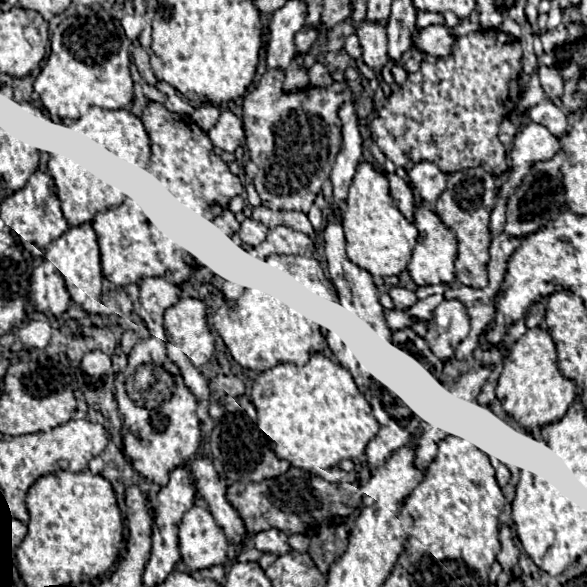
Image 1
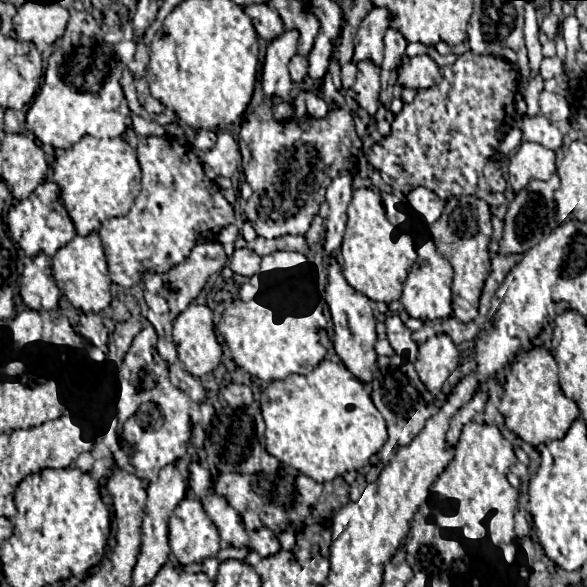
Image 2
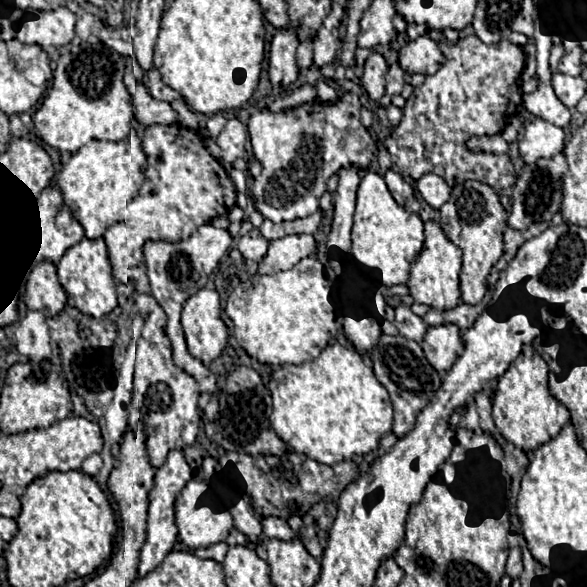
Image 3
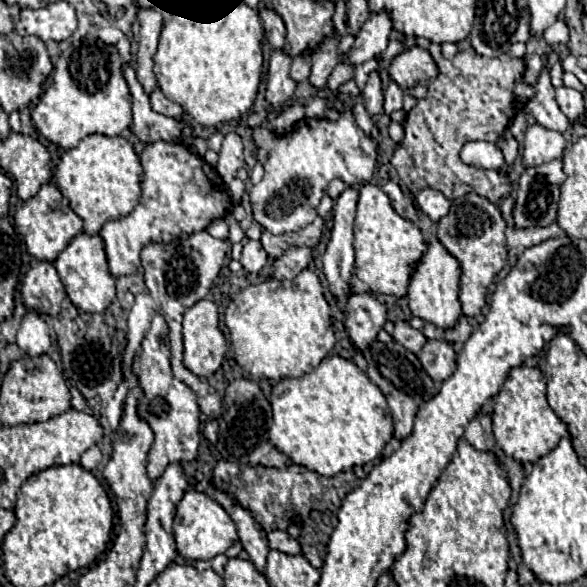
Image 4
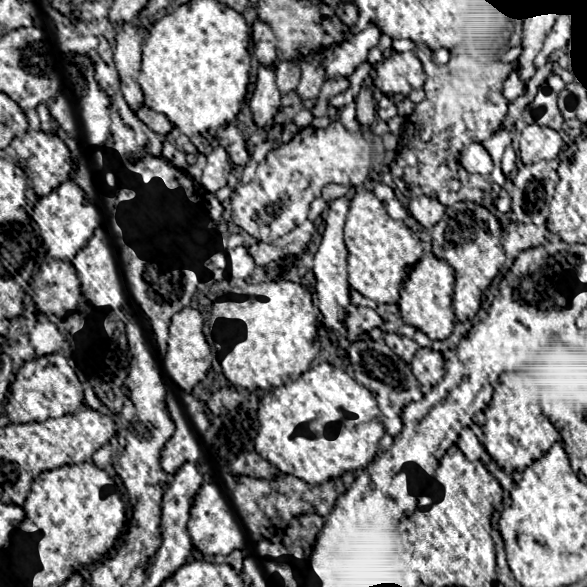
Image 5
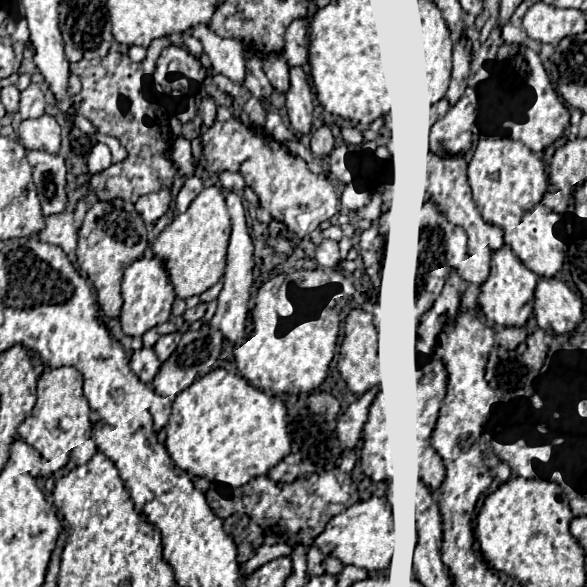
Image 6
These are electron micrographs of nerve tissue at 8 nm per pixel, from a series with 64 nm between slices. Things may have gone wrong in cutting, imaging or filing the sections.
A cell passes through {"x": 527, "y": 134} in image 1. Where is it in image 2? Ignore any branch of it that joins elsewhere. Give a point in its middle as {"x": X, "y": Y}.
{"x": 532, "y": 161}

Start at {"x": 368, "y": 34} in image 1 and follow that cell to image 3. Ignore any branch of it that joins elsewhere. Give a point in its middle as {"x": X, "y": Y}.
{"x": 374, "y": 78}

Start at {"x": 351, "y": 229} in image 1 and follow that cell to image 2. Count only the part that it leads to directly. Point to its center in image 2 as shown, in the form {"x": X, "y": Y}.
{"x": 377, "y": 257}

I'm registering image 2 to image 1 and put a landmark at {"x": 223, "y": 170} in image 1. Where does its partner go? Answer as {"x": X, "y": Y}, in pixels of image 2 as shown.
{"x": 217, "y": 196}

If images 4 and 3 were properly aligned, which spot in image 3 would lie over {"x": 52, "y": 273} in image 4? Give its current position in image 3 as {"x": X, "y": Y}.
{"x": 52, "y": 282}

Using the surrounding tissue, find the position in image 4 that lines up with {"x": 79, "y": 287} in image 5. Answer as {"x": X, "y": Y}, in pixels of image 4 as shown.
{"x": 62, "y": 294}

